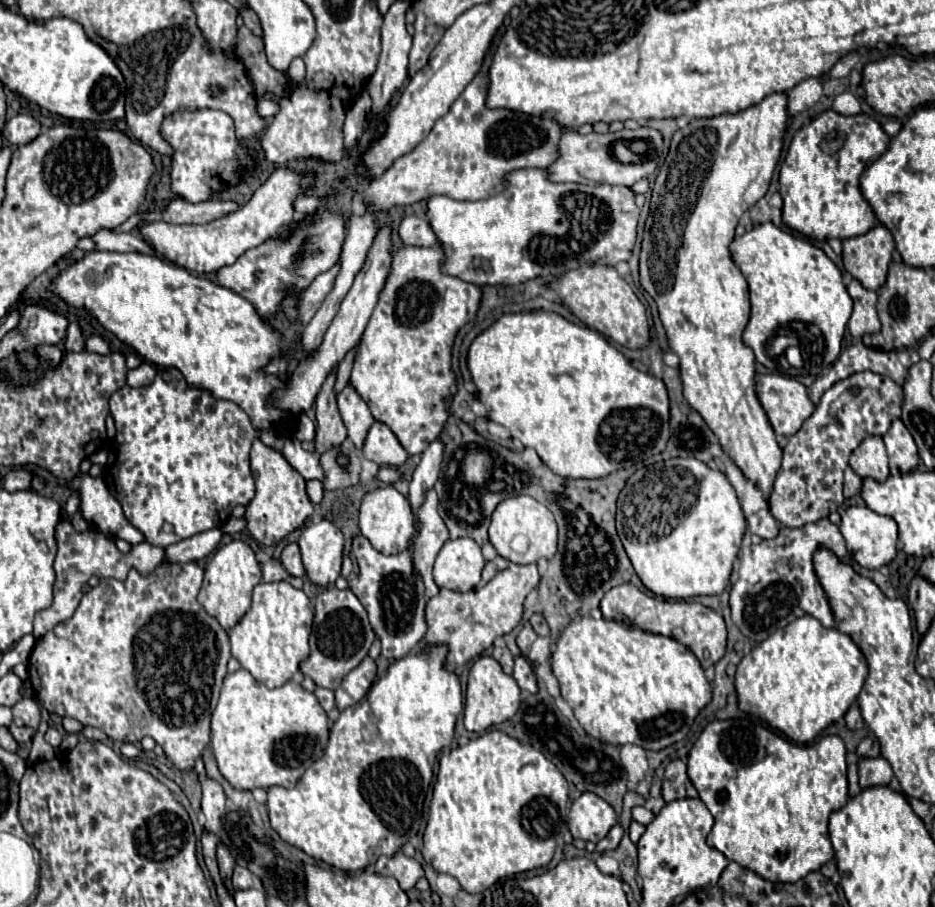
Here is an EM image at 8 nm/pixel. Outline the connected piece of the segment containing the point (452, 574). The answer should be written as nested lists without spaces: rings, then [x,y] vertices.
[[[449,539],[435,559],[433,577],[439,587],[469,591],[481,581],[483,565],[485,559],[481,555],[481,547],[473,539]]]

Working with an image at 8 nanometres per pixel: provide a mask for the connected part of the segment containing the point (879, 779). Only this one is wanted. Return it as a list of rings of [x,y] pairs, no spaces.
[[[861,757],[857,767],[859,767],[859,785],[863,789],[875,785],[887,785],[893,777],[893,771],[883,757]]]

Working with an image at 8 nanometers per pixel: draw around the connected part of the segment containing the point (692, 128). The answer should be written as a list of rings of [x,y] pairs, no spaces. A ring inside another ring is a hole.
[[[773,93],[741,113],[715,119],[693,119],[685,129],[677,129],[651,191],[651,211],[645,223],[639,259],[641,287],[655,299],[669,347],[681,361],[679,373],[685,399],[705,419],[743,475],[755,481],[765,499],[769,497],[773,479],[781,467],[781,447],[753,389],[755,355],[741,341],[751,315],[749,285],[741,269],[733,263],[729,245],[741,215],[769,189],[771,175],[781,157],[787,123],[787,95]]]

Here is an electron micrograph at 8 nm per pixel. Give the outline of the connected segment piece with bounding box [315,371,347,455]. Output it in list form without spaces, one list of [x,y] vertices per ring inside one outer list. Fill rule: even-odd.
[[[335,371],[327,377],[327,381],[321,387],[321,393],[317,395],[317,401],[315,401],[315,409],[317,409],[315,451],[319,455],[341,445],[347,439],[347,431],[345,431],[345,425],[343,425],[339,409],[337,409],[337,397],[333,391],[333,383],[335,383]]]

